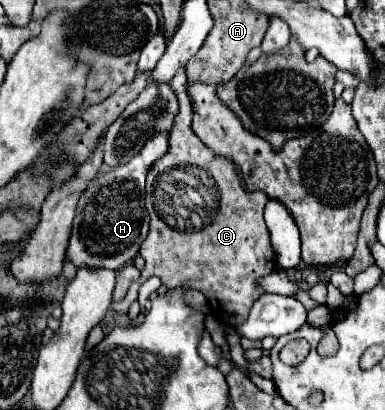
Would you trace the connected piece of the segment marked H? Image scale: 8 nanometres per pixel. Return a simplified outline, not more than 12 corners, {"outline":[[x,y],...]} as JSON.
{"outline":[[155,134],[79,198],[65,258],[117,270],[149,232],[145,178]]}

